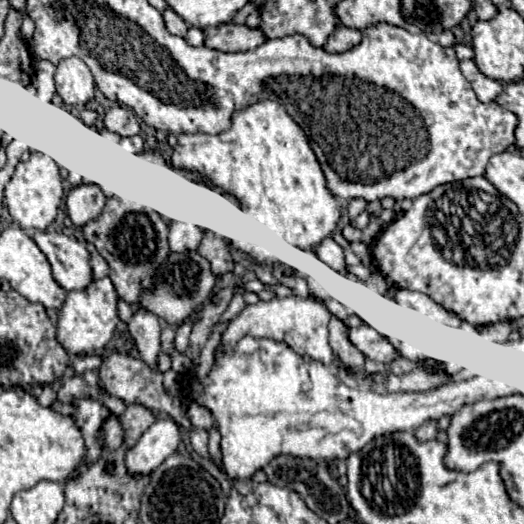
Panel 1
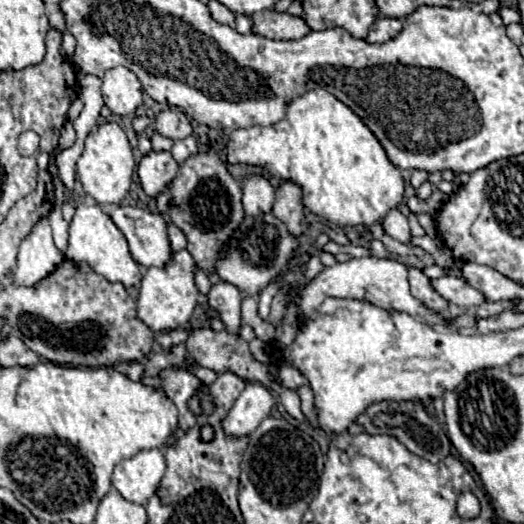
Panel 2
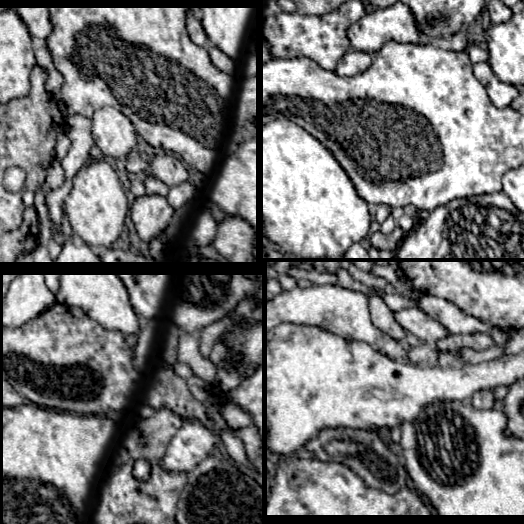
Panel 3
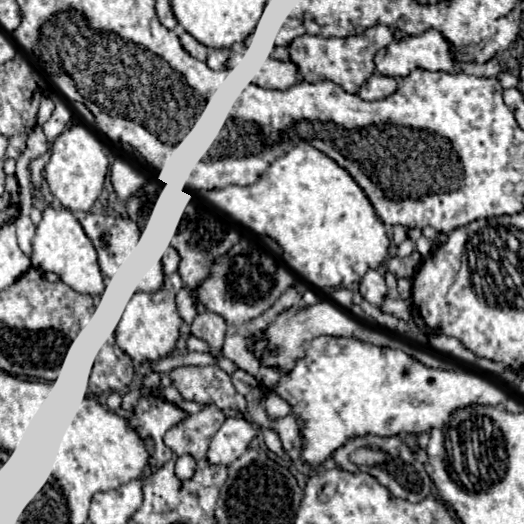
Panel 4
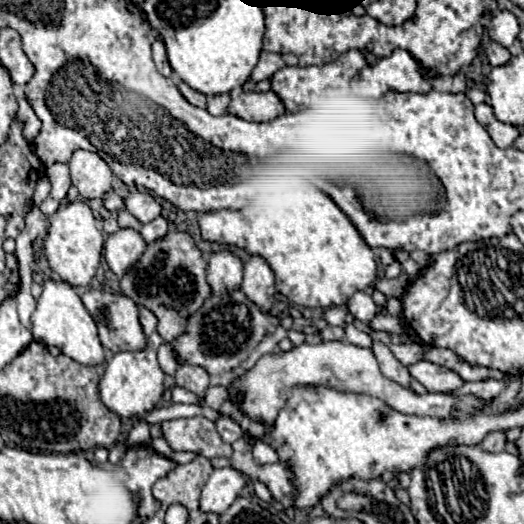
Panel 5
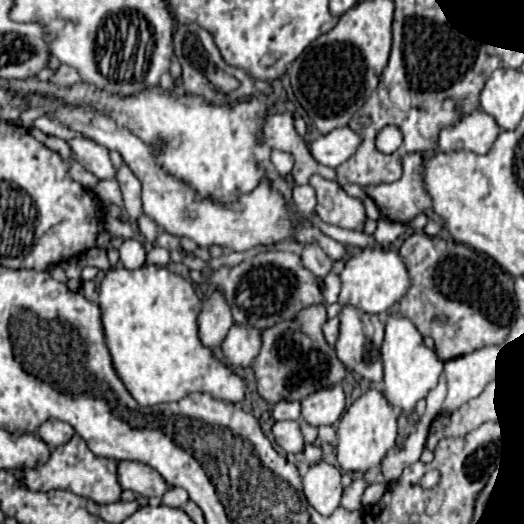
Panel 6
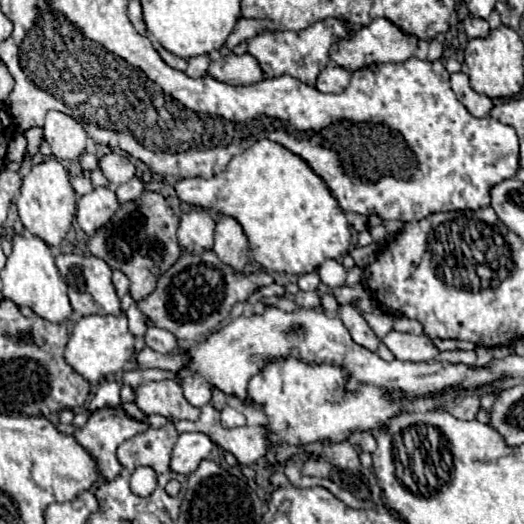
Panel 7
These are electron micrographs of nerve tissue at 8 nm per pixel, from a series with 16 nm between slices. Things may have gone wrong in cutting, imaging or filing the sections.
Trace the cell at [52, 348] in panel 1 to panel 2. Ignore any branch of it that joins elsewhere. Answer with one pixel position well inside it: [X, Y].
[73, 318]

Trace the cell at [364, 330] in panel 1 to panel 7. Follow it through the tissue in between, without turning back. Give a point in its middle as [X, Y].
[407, 347]

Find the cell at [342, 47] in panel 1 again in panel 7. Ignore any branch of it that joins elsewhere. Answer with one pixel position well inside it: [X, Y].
[333, 79]

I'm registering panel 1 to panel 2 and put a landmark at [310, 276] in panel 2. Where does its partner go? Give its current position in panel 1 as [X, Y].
[232, 312]

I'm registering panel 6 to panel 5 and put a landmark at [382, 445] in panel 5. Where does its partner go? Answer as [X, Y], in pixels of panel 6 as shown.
[172, 119]

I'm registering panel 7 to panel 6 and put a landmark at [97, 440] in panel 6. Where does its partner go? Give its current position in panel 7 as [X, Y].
[290, 89]

